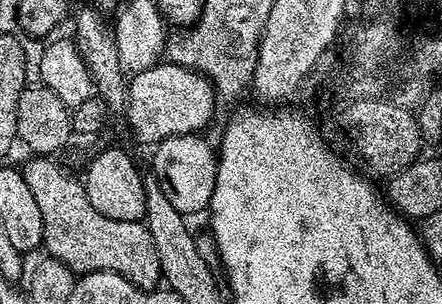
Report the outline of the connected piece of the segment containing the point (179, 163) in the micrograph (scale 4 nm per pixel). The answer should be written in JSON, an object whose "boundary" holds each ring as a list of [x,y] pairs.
{"boundary":[[[184,134],[171,136],[157,143],[153,154],[152,177],[157,179],[159,188],[163,188],[163,196],[171,200],[171,205],[180,214],[192,216],[209,205],[215,192],[215,176],[217,175],[217,150],[201,134]]]}

